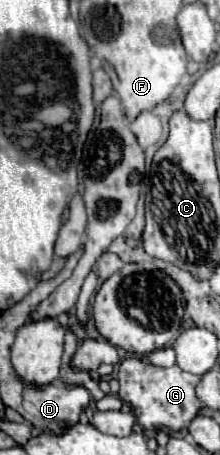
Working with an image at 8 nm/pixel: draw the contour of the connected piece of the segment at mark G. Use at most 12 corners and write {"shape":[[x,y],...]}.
{"shape":[[126,357],[118,397],[146,431],[184,437],[198,375]]}

